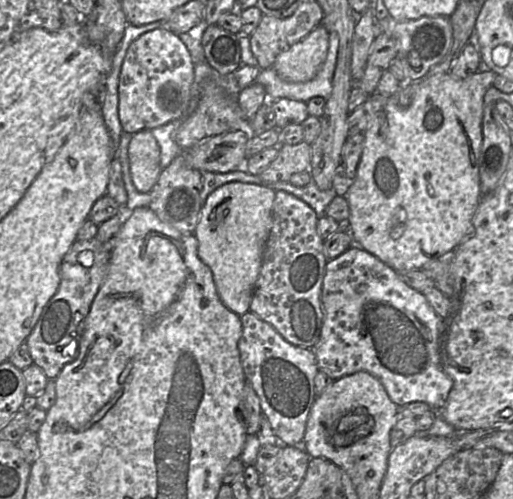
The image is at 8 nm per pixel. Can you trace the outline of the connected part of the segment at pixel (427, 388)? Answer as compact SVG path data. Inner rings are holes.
M352 245L343 254L335 259L328 260L322 285L321 302L324 311L324 322L318 343L312 348L315 353L317 365L320 371L327 374L333 380L359 371L366 371L375 376L383 384L390 399L399 407L412 402L424 402L435 412L439 412L445 405L448 394L453 386L453 381L444 372L439 354L439 342L442 334L442 318L440 318L430 306L425 296L409 287L398 273L379 258L362 249L358 245Z

